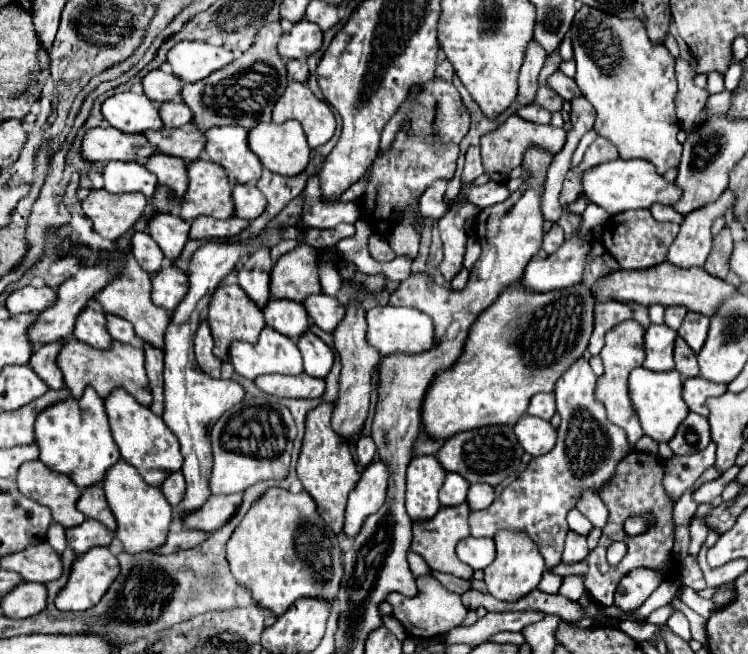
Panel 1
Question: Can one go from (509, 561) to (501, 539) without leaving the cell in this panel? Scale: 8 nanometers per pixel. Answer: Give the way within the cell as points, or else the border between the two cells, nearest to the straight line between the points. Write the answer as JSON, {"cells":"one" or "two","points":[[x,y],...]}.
{"cells":"one","points":[[508,550]]}

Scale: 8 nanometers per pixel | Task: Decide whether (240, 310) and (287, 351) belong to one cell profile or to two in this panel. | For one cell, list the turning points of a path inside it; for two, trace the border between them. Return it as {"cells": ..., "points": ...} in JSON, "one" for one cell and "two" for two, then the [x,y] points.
{"cells":"two","points":[[229,362],[229,348],[232,346],[232,343],[245,341],[256,344],[259,341],[262,329],[267,326]]}

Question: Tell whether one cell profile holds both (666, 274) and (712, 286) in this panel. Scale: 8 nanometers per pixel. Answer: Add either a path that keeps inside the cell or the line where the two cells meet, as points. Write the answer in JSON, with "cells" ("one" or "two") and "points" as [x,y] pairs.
{"cells":"one","points":[[688,287]]}

